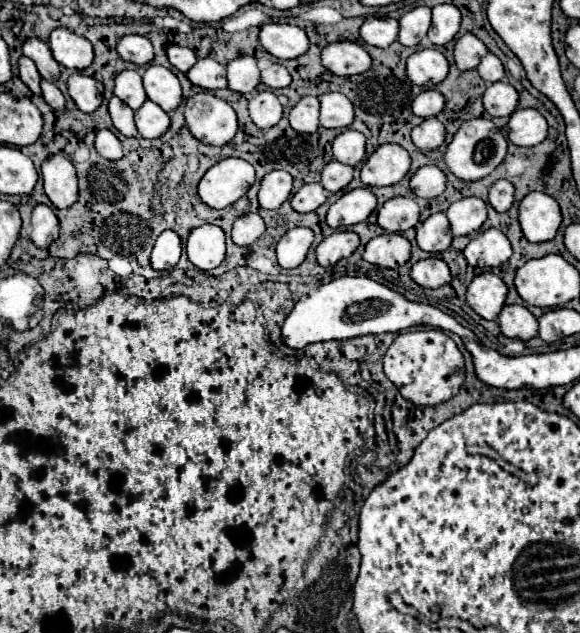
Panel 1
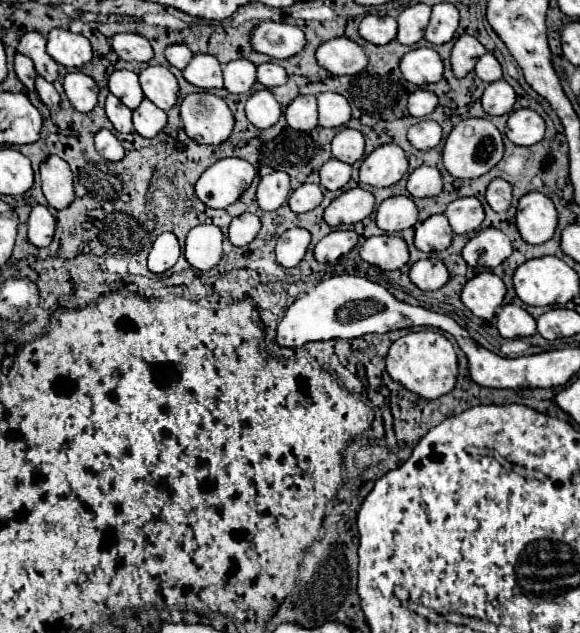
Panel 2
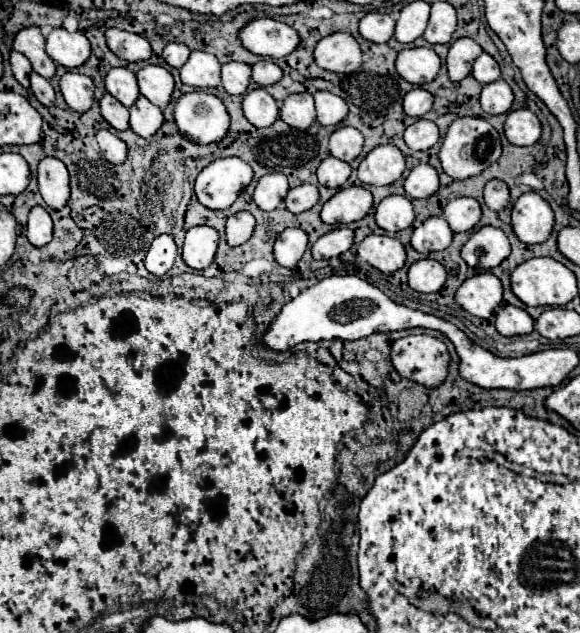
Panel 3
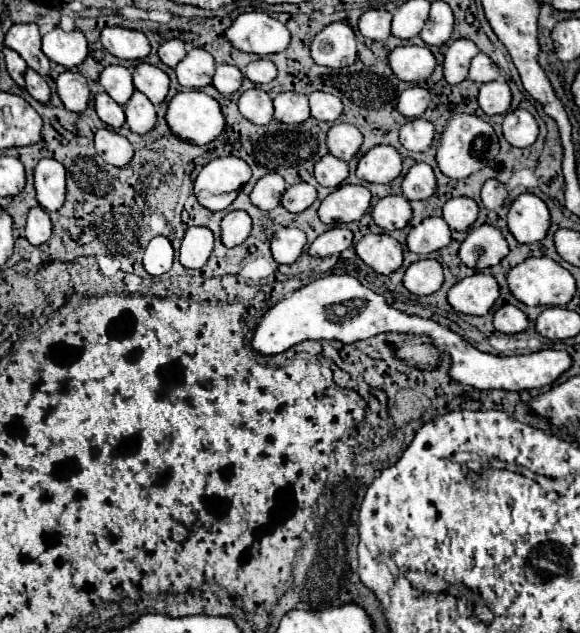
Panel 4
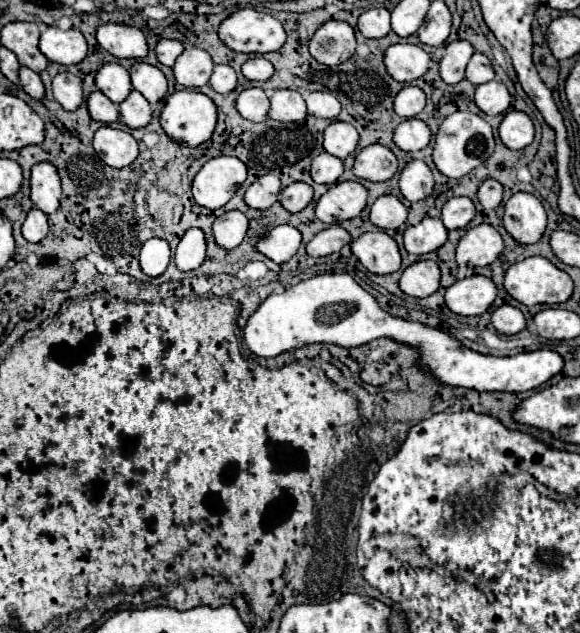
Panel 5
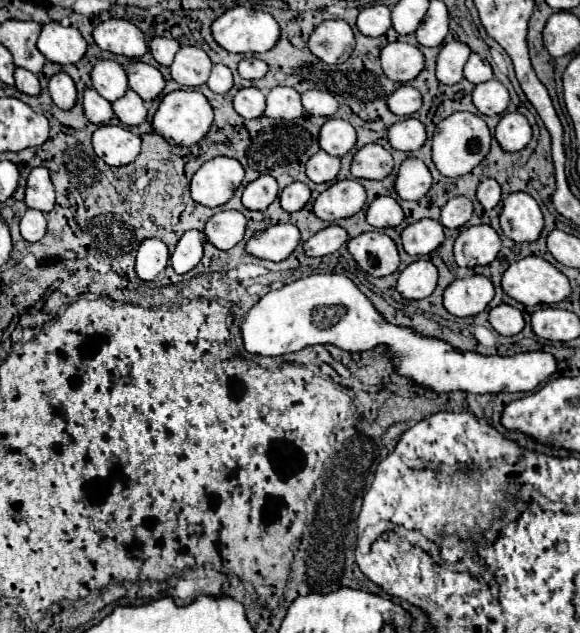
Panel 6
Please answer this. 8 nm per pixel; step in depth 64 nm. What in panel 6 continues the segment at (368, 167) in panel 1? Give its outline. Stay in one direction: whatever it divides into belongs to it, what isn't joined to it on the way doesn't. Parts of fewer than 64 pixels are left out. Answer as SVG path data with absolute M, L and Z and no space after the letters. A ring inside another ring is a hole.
M366 144L360 148L352 162L352 176L366 178L366 180L384 180L394 170L392 154L378 146L378 144Z

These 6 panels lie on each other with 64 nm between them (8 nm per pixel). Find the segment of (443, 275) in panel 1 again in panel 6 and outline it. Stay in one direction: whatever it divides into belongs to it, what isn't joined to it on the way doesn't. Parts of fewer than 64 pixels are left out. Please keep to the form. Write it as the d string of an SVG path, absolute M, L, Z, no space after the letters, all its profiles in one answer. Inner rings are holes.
M430 260L412 262L398 278L396 290L408 300L420 300L434 292L438 282L438 270Z

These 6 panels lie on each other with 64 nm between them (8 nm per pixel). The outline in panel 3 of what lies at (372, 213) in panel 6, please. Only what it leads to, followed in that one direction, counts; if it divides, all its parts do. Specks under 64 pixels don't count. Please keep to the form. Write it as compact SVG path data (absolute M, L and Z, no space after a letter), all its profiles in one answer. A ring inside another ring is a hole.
M388 196L376 206L376 224L386 232L398 232L414 222L412 202L406 196Z

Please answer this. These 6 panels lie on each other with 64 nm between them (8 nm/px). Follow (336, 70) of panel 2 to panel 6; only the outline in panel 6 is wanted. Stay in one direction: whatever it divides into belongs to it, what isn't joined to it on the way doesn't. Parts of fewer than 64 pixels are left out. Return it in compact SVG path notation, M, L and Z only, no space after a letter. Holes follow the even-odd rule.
M324 20L308 40L310 52L326 64L338 64L350 58L354 32L344 20Z

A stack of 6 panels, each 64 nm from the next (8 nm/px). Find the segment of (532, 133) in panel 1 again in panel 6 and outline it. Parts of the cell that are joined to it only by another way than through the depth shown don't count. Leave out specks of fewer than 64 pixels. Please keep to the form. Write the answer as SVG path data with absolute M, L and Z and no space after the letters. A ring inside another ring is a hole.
M520 112L504 114L502 120L496 126L496 140L506 152L518 152L522 150L532 138L532 128L528 124L528 118Z

